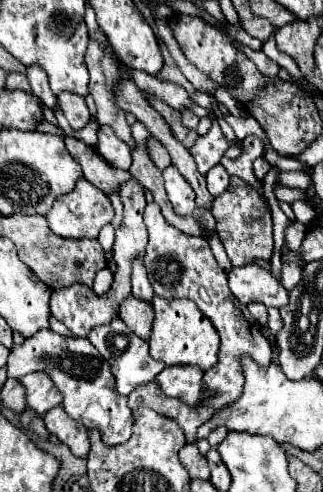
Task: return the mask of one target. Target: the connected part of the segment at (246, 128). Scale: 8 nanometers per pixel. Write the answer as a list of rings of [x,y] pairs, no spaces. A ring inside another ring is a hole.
[[[229,114],[225,115],[224,119],[232,127],[238,139],[243,140],[249,135],[254,135],[265,145],[270,145],[263,128],[251,115],[248,115],[246,118],[237,118]]]

